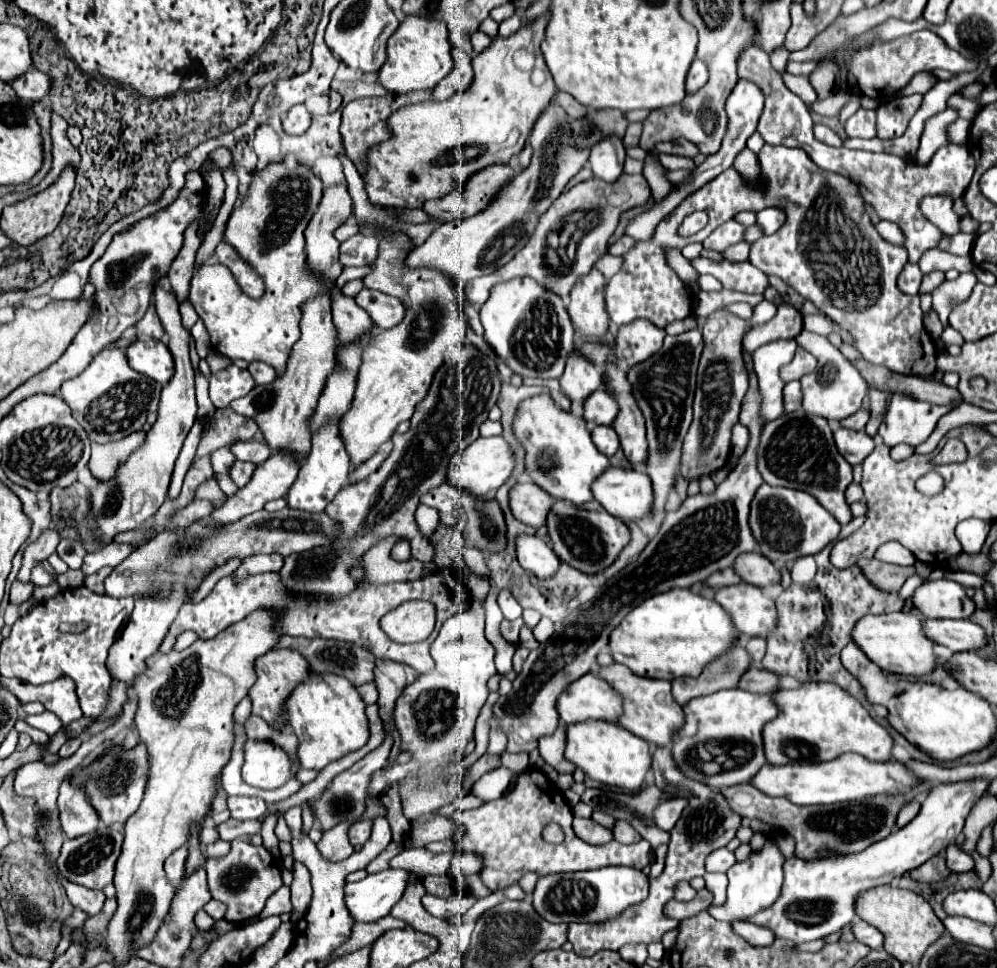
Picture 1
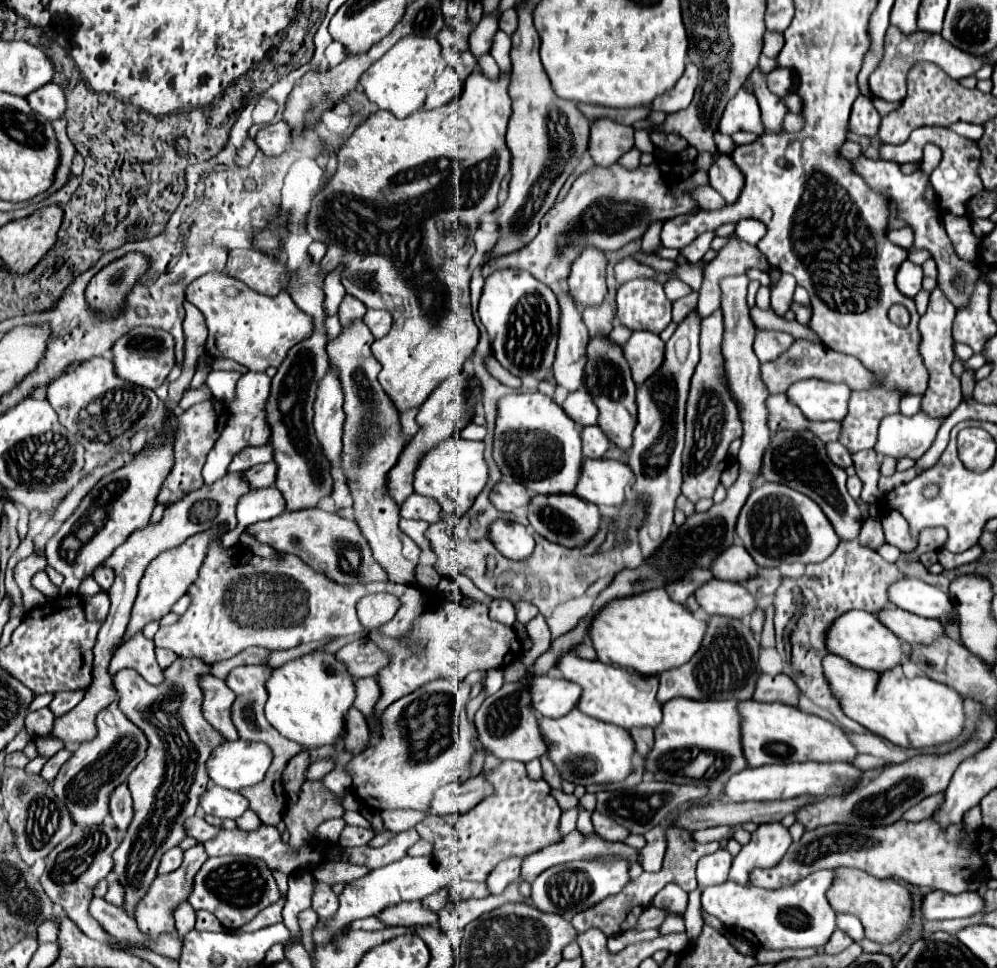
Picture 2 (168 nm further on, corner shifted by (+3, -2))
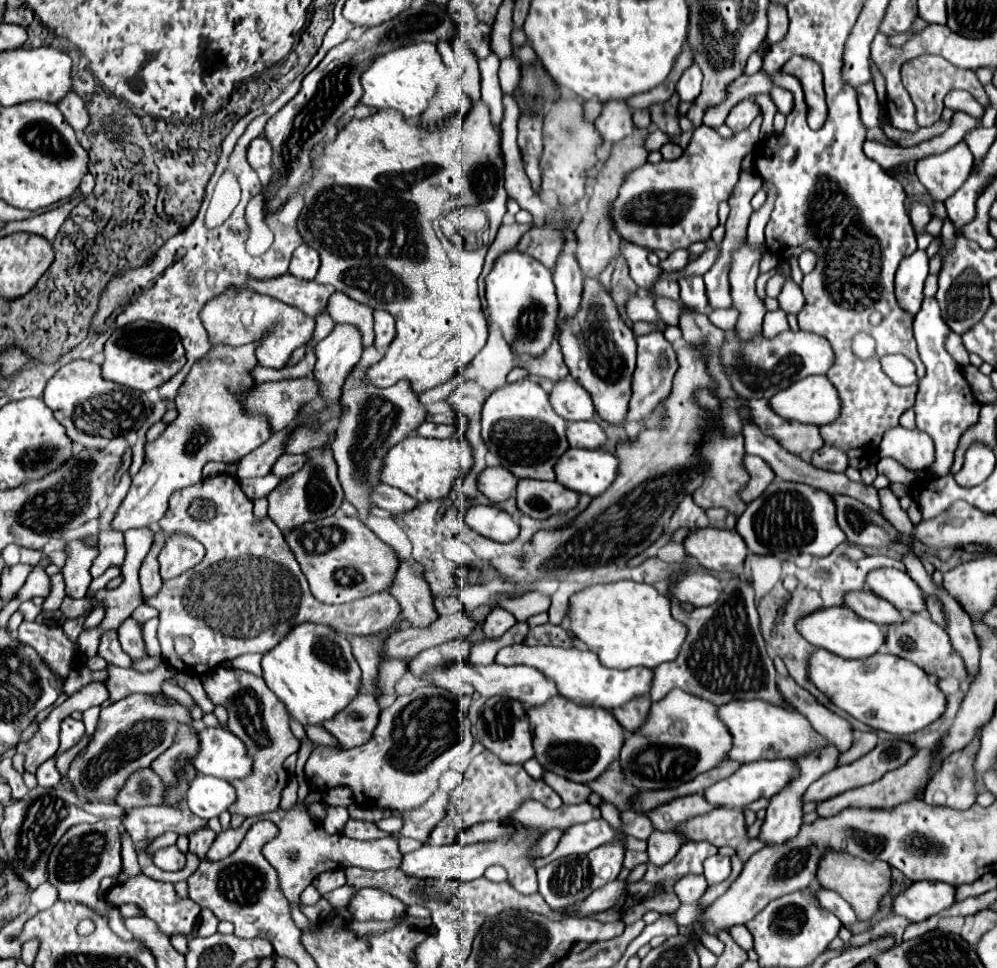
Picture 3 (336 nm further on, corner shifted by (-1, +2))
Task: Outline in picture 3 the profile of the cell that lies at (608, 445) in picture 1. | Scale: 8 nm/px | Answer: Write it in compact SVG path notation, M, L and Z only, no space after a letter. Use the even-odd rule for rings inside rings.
M576 421L568 423L568 443L570 447L600 449L606 441L604 431L596 421Z

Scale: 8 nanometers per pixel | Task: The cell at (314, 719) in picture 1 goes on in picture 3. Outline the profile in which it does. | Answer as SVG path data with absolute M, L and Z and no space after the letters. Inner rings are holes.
M302 623L262 657L264 681L270 691L286 705L288 715L302 725L322 725L340 713L360 689L360 667L344 633L328 625Z

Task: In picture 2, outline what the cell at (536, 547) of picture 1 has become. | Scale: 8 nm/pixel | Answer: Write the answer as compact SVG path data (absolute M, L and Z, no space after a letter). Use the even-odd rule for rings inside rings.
M502 519L494 521L490 527L490 537L496 549L514 561L532 557L532 551L536 547L533 534L534 530L530 526Z

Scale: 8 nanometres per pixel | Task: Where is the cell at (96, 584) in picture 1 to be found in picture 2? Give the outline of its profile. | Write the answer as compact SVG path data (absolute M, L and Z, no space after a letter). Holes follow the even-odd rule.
M100 591L100 593L96 593L96 595L86 597L84 609L86 609L86 619L88 619L88 621L94 621L94 619L102 621L102 619L106 619L106 615L108 615L110 599L108 599L108 595L106 595L104 591Z

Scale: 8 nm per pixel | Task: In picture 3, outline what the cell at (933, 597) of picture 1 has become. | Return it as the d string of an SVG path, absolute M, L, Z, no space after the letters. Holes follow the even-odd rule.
M876 569L868 573L868 587L874 595L892 603L900 613L926 611L926 599L908 573L898 569Z

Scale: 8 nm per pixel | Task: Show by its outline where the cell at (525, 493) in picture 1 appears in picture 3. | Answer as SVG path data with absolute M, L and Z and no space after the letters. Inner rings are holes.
M486 467L478 477L480 493L484 493L492 503L500 503L516 495L518 479L504 467Z

